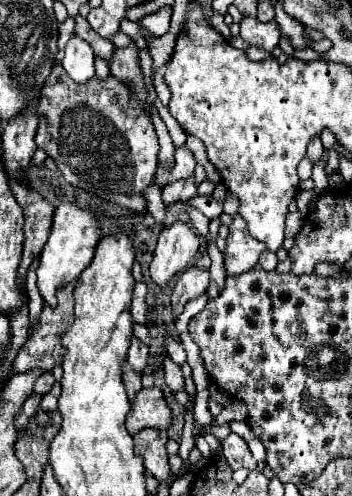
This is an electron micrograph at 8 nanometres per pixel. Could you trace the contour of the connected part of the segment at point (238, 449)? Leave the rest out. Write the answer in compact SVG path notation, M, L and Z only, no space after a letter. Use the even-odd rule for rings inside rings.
M231 433L227 439L223 439L223 455L225 455L227 463L231 465L231 469L241 469L241 467L245 467L245 469L259 469L261 467L253 459L247 443L235 433Z

